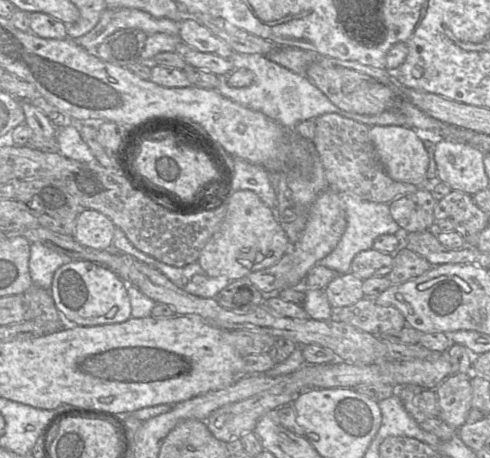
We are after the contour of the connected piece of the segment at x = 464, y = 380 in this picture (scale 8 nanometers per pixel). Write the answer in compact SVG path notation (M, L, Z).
M454 373L447 377L435 392L439 404L439 417L448 425L459 429L472 408L471 376Z

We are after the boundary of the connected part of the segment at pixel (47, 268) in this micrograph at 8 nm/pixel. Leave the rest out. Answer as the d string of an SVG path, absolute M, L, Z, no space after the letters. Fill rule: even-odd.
M31 243L29 272L34 285L50 290L56 270L67 261L67 256L41 243Z

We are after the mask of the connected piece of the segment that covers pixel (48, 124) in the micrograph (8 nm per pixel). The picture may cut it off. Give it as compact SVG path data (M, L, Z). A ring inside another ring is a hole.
M20 100L25 115L25 123L32 130L28 147L46 152L58 152L57 128L50 119L30 101Z

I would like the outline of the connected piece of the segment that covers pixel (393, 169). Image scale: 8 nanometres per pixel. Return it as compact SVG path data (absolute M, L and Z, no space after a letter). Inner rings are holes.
M371 126L370 138L388 176L398 182L411 183L419 187L430 185L426 178L429 155L415 131L404 126Z

